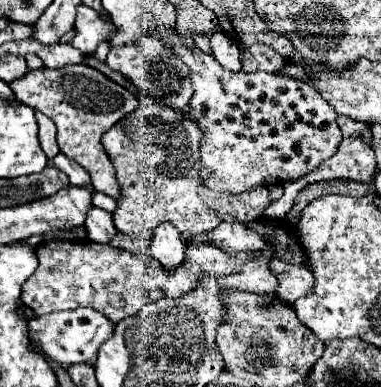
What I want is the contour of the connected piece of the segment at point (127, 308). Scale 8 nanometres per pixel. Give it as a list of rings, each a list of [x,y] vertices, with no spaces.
[[[49,240],[37,246],[39,266],[23,284],[21,302],[37,316],[71,310],[77,306],[91,306],[107,314],[117,324],[119,320],[137,314],[149,302],[177,298],[193,290],[201,284],[203,276],[219,278],[239,274],[241,268],[257,256],[259,252],[253,250],[227,254],[213,242],[191,242],[187,244],[185,258],[179,268],[169,274],[163,264],[149,254],[135,254],[89,240]]]

